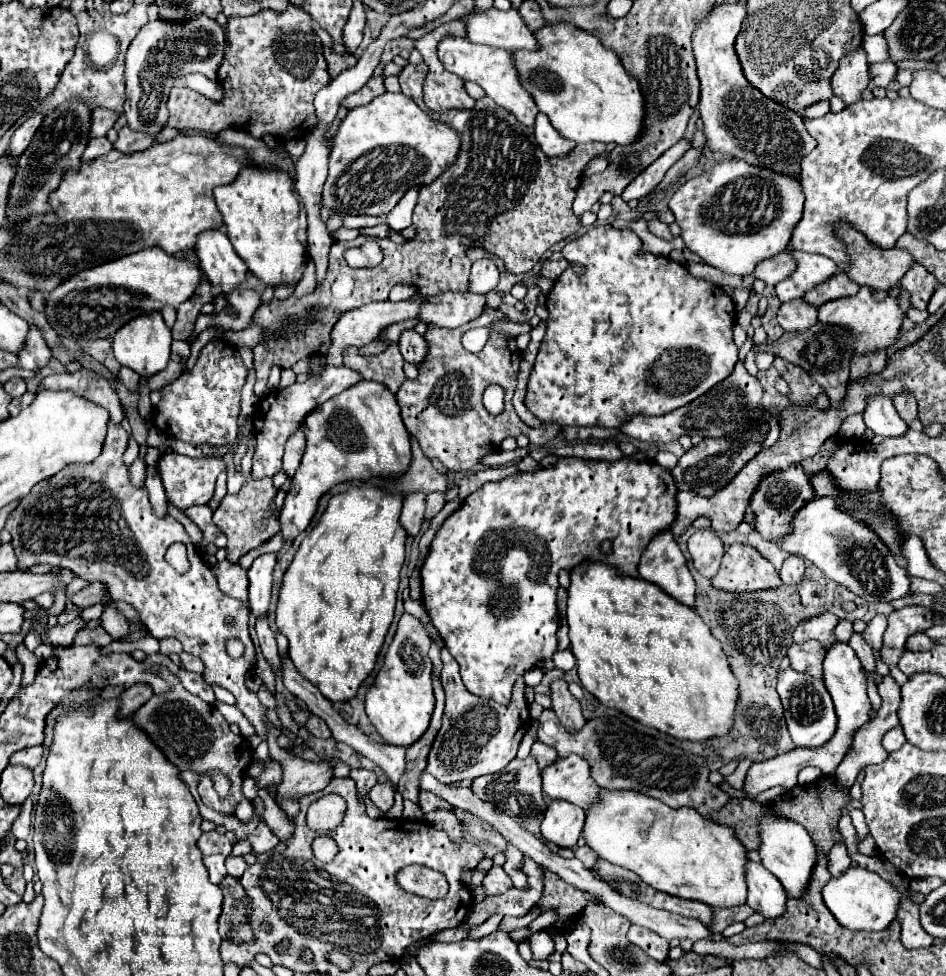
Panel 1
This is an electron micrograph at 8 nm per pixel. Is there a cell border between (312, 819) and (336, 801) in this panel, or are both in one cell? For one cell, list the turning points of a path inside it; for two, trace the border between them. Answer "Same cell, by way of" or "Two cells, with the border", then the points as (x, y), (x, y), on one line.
Same cell, by way of (325, 807)

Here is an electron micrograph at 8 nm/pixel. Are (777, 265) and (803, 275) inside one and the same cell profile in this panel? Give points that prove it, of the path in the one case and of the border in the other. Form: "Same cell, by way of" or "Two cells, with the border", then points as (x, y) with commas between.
Two cells, with the border (774, 288), (778, 282), (791, 276), (792, 272), (796, 269), (794, 259), (787, 251)

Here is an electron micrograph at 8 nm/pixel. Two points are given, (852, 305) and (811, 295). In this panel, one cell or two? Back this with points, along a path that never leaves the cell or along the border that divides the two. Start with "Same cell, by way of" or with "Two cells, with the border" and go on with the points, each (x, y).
Two cells, with the border (817, 307), (825, 304), (828, 300), (835, 300), (844, 296), (855, 296), (861, 287)

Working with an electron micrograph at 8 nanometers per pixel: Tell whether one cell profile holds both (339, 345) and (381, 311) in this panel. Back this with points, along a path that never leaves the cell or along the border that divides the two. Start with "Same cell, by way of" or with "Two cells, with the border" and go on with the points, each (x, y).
Same cell, by way of (354, 322)

